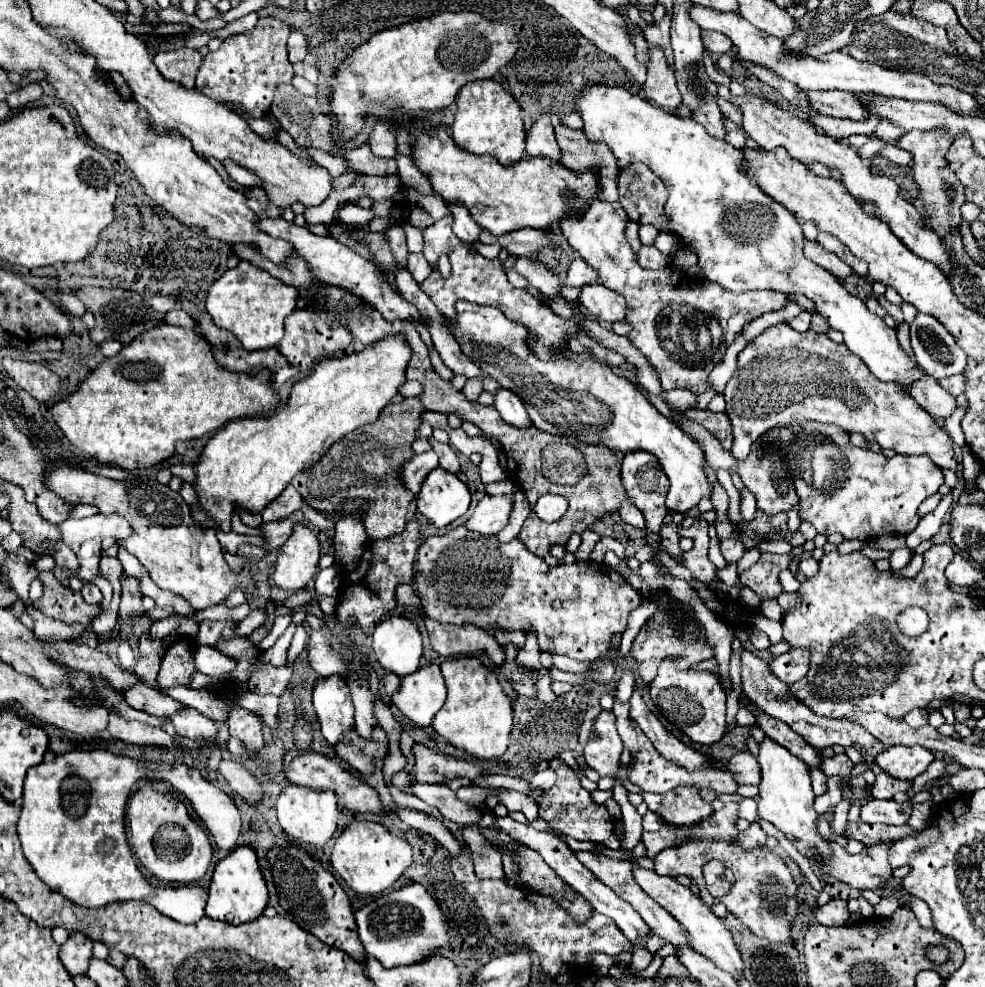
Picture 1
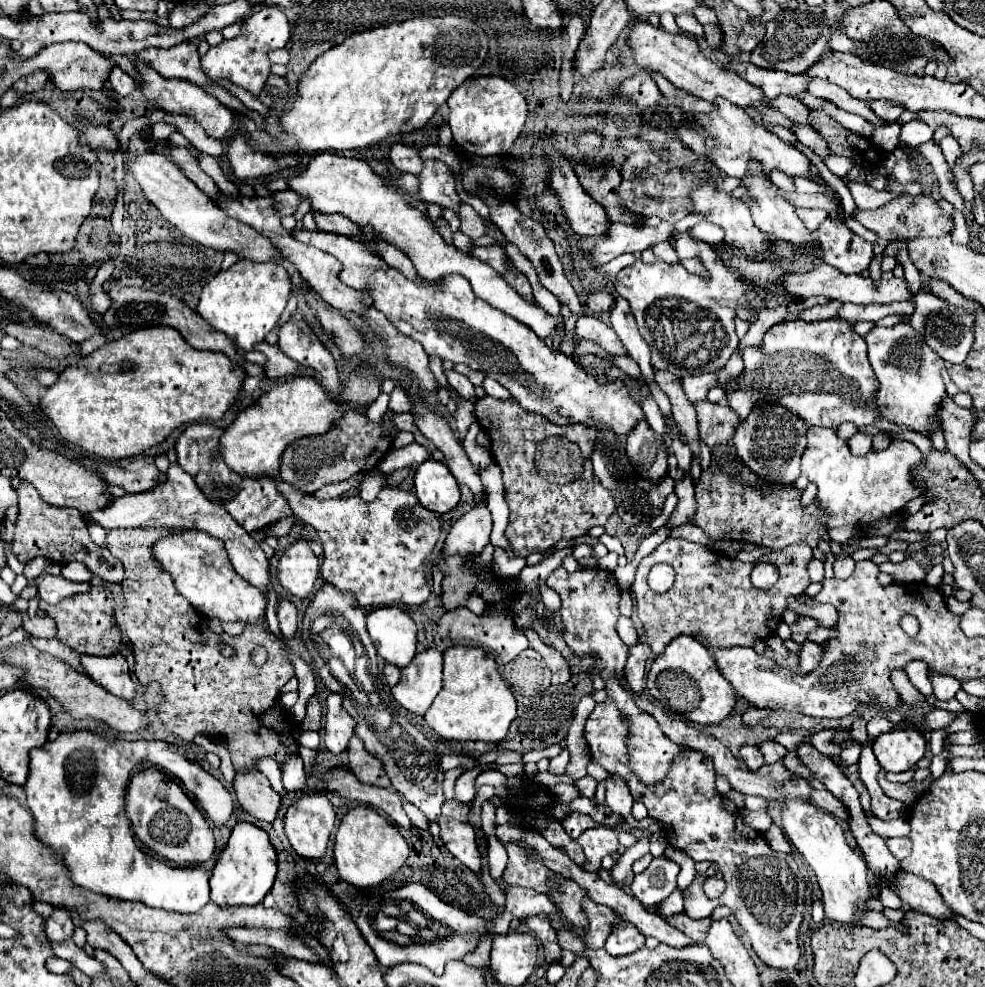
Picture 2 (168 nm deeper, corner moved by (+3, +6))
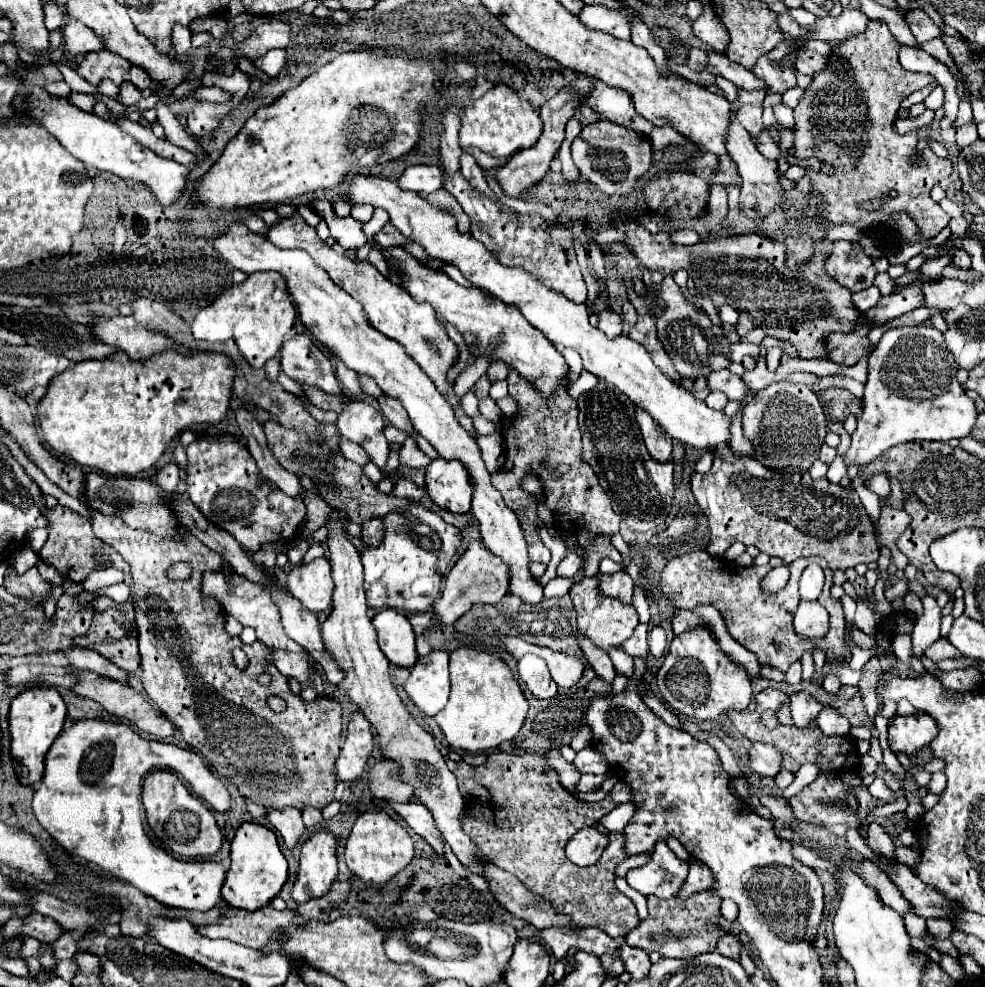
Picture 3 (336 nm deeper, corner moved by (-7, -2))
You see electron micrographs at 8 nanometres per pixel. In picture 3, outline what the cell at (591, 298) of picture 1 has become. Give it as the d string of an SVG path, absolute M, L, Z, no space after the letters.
M603 311L599 313L599 329L609 337L609 339L615 339L621 335L623 331L623 319L621 315L613 313L613 311Z

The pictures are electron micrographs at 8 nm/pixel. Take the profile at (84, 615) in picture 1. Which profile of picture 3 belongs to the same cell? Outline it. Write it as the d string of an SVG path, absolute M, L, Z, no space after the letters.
M101 595L93 601L93 606L95 609L93 623L85 635L75 639L75 643L81 647L95 649L101 655L105 655L107 659L111 659L117 667L125 669L127 673L135 673L141 663L141 657L139 657L139 649L137 649L137 625L135 625L133 601L129 599L125 603L115 603L109 597Z

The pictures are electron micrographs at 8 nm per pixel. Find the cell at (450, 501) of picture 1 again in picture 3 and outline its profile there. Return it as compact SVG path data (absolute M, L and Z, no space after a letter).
M433 459L427 465L425 489L441 509L449 509L451 513L471 511L473 481L459 461Z

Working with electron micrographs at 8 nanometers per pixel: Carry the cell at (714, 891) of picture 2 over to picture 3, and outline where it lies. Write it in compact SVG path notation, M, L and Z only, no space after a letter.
M709 891L693 893L689 899L671 897L669 901L649 895L647 905L649 905L649 917L641 921L637 929L629 931L625 937L627 945L639 947L647 953L659 951L661 957L685 957L685 959L697 957L703 955L705 951L707 953L715 951L717 941L733 931L731 923L723 919L719 913L721 901L717 901Z

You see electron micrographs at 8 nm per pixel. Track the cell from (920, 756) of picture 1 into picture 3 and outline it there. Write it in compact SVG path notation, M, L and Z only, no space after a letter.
M913 713L913 715L893 715L889 721L889 747L893 751L917 753L921 747L929 745L937 737L939 729L931 715Z

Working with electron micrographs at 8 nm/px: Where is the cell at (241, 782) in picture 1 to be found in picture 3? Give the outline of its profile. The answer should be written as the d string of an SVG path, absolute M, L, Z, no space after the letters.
M293 807L283 809L283 811L267 809L267 817L265 819L281 833L281 837L283 837L285 845L289 847L289 851L293 851L299 845L303 833L307 829L303 819L301 819L301 813L297 809L293 809Z

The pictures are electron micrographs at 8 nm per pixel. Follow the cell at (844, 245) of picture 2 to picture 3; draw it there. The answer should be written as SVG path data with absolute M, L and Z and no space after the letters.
M835 241L825 269L835 281L853 293L871 287L877 275L873 261L863 253L863 249L857 243L847 241Z

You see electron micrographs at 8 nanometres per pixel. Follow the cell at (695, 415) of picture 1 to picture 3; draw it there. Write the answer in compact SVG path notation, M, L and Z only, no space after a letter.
M729 445L715 449L713 467L707 473L695 473L691 477L693 495L703 509L709 529L711 545L707 553L711 557L723 557L723 553L737 541L745 545L755 545L759 551L769 557L781 557L785 563L795 561L797 557L821 555L827 559L831 569L849 569L857 563L873 563L879 557L879 547L873 533L873 523L865 513L865 507L859 501L859 495L853 487L841 487L823 479L813 479L807 471L803 473L779 473L767 469L757 459L739 459L733 455Z

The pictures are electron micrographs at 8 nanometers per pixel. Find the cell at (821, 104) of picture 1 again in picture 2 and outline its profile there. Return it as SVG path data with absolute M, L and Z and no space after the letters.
M749 61L733 63L731 69L735 69L735 73L739 73L739 77L749 81L751 85L759 87L769 101L777 99L779 95L797 97L807 91L807 85L811 81L811 77L807 73L791 75L791 73L779 73L775 69L759 69L757 65L753 65Z

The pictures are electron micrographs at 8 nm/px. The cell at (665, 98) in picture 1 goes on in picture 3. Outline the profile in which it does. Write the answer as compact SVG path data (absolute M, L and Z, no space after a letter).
M601 81L593 83L591 93L585 97L585 105L589 105L593 111L597 111L603 119L621 123L637 133L649 135L653 129L653 123L649 123L645 117L641 117L635 111L633 103L629 101L629 95L623 89L613 89L613 87L601 85Z

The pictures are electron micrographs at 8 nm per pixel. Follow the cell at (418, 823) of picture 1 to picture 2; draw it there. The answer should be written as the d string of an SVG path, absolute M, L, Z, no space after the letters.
M441 815L439 827L441 827L441 841L445 843L449 853L457 857L463 865L467 865L471 871L479 873L481 859L475 845L475 831L471 829L471 825Z

